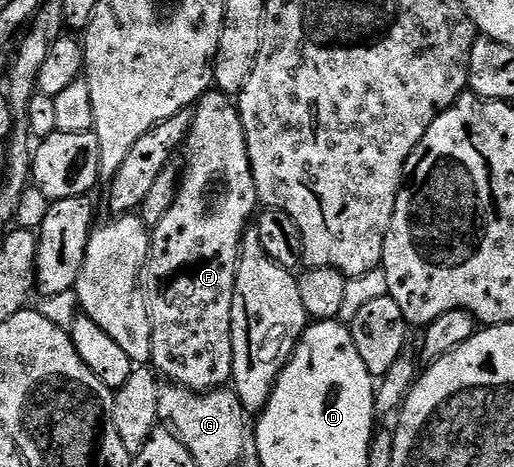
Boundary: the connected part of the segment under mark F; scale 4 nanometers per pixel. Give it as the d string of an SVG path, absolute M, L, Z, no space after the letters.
M217 92L203 94L193 107L190 131L186 134L181 153L186 157L186 171L181 171L174 203L163 218L153 223L141 285L150 325L149 365L170 381L167 383L186 392L205 394L225 387L231 381L230 313L238 275L238 256L242 252L242 237L248 233L249 226L246 225L249 222L251 225L260 206L237 105Z

